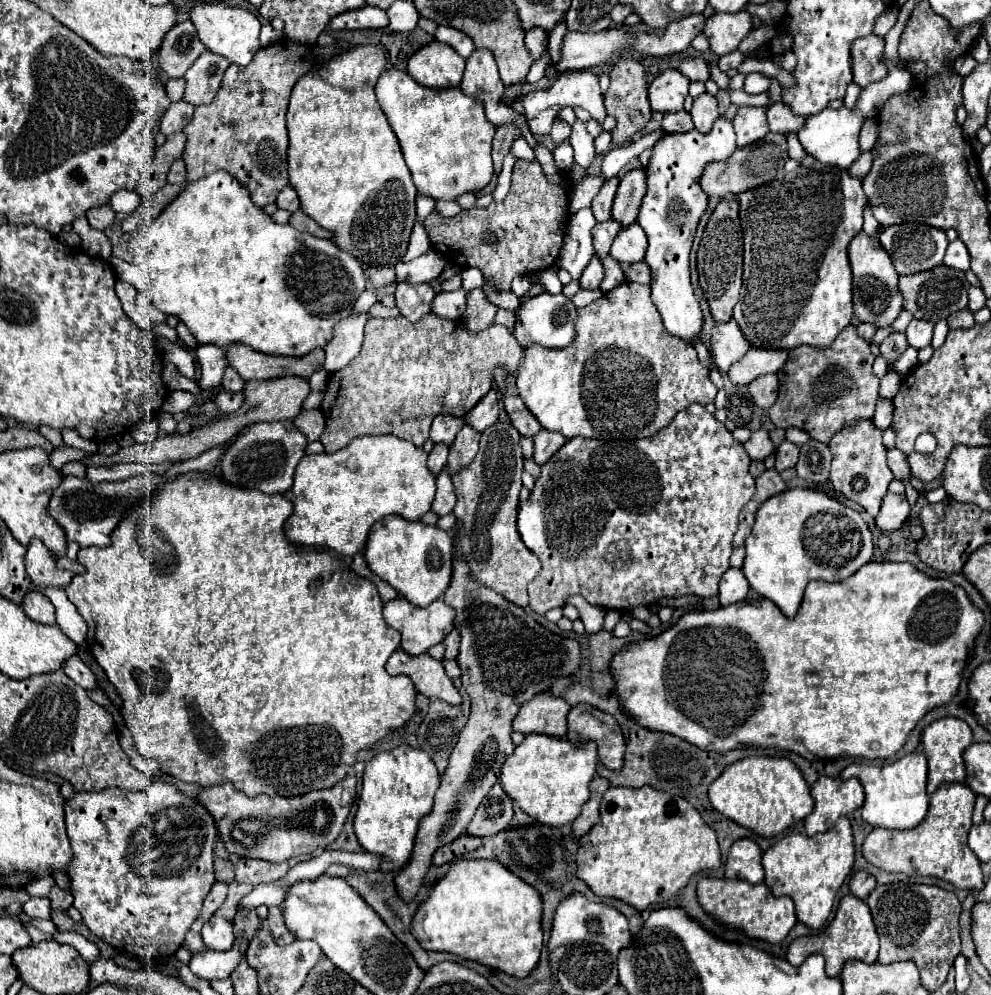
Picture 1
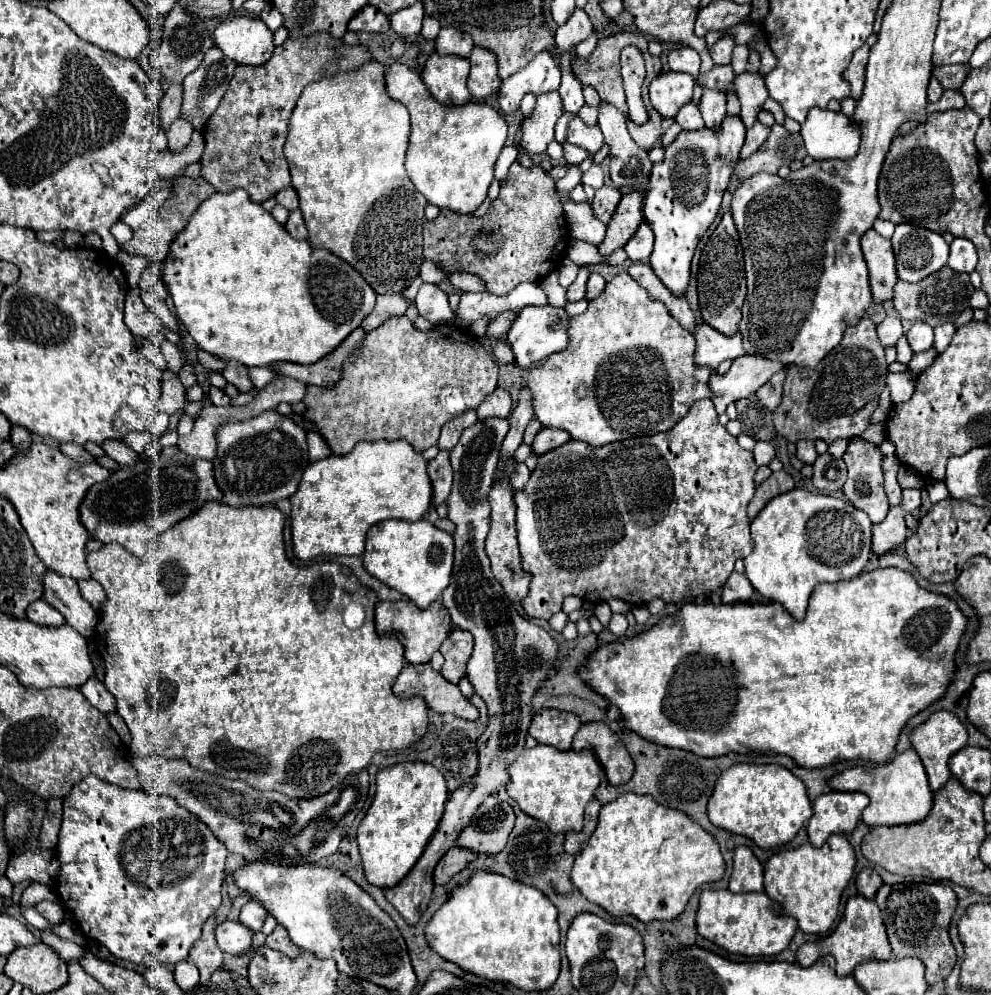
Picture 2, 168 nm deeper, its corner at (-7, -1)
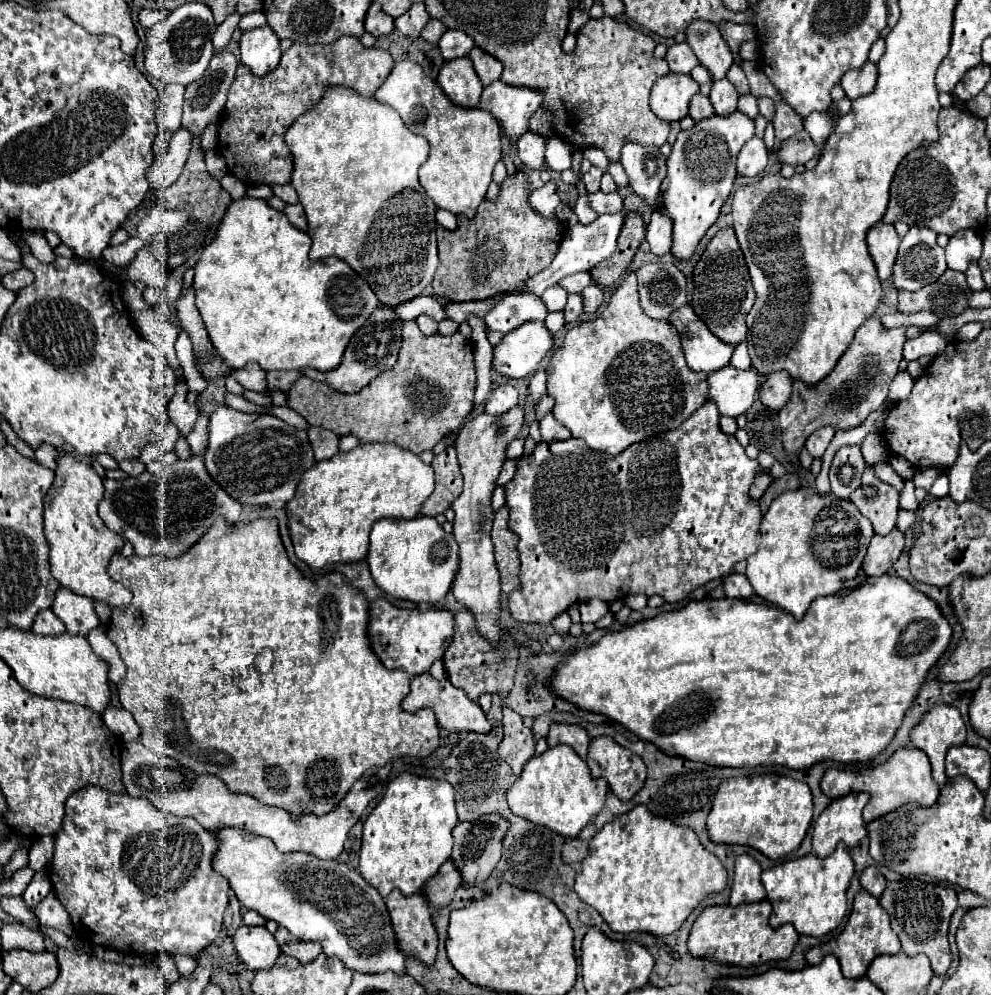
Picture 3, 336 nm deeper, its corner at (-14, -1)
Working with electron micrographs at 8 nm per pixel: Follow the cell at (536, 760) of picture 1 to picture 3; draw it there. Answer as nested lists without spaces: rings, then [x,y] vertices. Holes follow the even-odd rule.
[[[558,744],[548,748],[540,756],[532,756],[520,774],[520,778],[506,792],[508,806],[514,814],[534,822],[548,826],[550,830],[576,838],[582,828],[602,810],[602,802],[608,792],[606,778],[594,778],[590,774],[588,764],[574,754],[574,750],[566,744]]]

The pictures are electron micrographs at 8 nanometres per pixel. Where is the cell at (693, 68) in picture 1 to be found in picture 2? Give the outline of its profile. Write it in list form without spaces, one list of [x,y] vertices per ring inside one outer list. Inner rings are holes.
[[[681,46],[681,48],[675,48],[675,50],[669,52],[667,64],[669,64],[669,70],[697,76],[697,74],[699,74],[699,64],[701,64],[701,60],[699,60],[699,54],[697,54],[693,48]]]

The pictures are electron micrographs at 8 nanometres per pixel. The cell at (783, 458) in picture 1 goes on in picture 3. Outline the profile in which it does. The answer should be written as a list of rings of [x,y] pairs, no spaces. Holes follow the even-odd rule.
[[[816,430],[808,440],[806,440],[806,448],[814,458],[822,458],[830,440],[834,436],[834,430]]]

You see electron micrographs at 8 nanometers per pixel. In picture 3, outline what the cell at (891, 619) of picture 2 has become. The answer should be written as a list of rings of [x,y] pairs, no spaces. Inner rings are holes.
[[[882,574],[878,578],[870,578],[858,588],[836,592],[832,596],[816,598],[810,604],[810,610],[802,620],[794,620],[786,610],[766,604],[756,604],[750,600],[702,600],[688,602],[682,610],[662,612],[650,620],[636,622],[630,628],[620,632],[608,632],[596,644],[586,646],[572,656],[568,656],[552,676],[552,692],[556,696],[564,696],[568,702],[576,704],[582,710],[600,712],[610,720],[620,722],[630,732],[646,742],[654,742],[666,754],[684,756],[690,760],[714,764],[714,766],[758,766],[758,764],[782,764],[794,770],[806,770],[822,760],[836,762],[868,762],[876,758],[896,736],[908,708],[914,704],[920,688],[926,682],[930,668],[938,662],[938,658],[946,652],[952,640],[952,626],[944,618],[940,606],[928,598],[926,594],[912,588],[904,578],[894,574]]]

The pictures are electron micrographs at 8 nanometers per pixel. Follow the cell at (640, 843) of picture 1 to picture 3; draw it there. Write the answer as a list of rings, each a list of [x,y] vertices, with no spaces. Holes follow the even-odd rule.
[[[638,804],[630,812],[604,824],[592,838],[590,852],[582,860],[582,872],[576,876],[574,890],[586,904],[596,908],[616,932],[650,932],[654,936],[666,936],[676,932],[710,892],[722,892],[726,882],[726,868],[702,846],[694,830],[654,816],[644,804]]]

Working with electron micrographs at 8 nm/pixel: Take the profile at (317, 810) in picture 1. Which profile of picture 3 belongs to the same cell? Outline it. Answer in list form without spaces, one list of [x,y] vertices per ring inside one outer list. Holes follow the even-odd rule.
[[[138,740],[126,742],[122,754],[122,778],[124,778],[126,794],[148,798],[162,812],[170,812],[176,816],[190,816],[210,832],[218,832],[222,828],[242,828],[246,832],[270,838],[280,852],[306,852],[322,860],[336,860],[342,854],[350,828],[360,820],[368,802],[382,792],[390,768],[392,766],[386,764],[382,768],[374,768],[366,772],[360,780],[354,782],[346,798],[332,812],[324,816],[316,816],[316,814],[292,816],[284,808],[266,806],[250,794],[230,792],[228,786],[212,774],[192,774],[192,772],[188,774],[188,768],[182,768],[174,758],[156,756],[152,750],[146,750]],[[188,776],[190,776],[190,786],[180,786],[180,780],[188,782]]]

